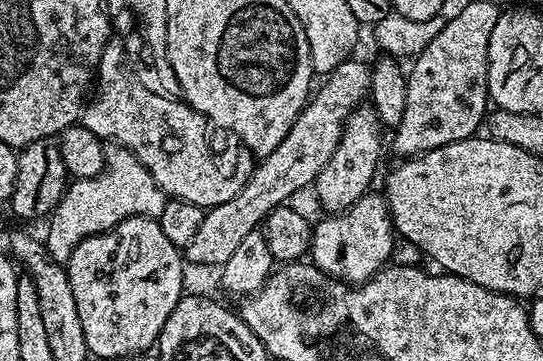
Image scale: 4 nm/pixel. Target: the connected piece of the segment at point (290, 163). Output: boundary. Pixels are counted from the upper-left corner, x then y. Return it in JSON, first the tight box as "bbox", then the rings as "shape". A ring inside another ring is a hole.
{"bbox":[184,57,370,268],"shape":[[[351,57],[340,64],[337,69],[321,80],[322,88],[311,94],[302,112],[296,117],[292,129],[288,129],[288,137],[272,149],[272,153],[261,156],[258,168],[242,184],[240,193],[232,197],[232,201],[224,201],[224,205],[216,205],[206,211],[200,229],[196,229],[192,241],[184,249],[187,264],[203,263],[206,267],[221,268],[222,264],[232,257],[240,241],[248,237],[248,233],[259,230],[260,224],[272,209],[283,206],[297,191],[311,186],[315,177],[332,161],[332,153],[336,153],[336,145],[340,145],[340,137],[350,120],[350,114],[357,107],[363,106],[370,90],[370,67],[357,63]]]}

